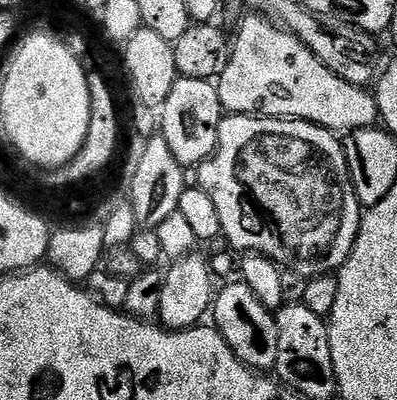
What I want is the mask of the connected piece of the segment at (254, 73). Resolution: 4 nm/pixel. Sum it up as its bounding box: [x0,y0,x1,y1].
[216,16,380,132]

